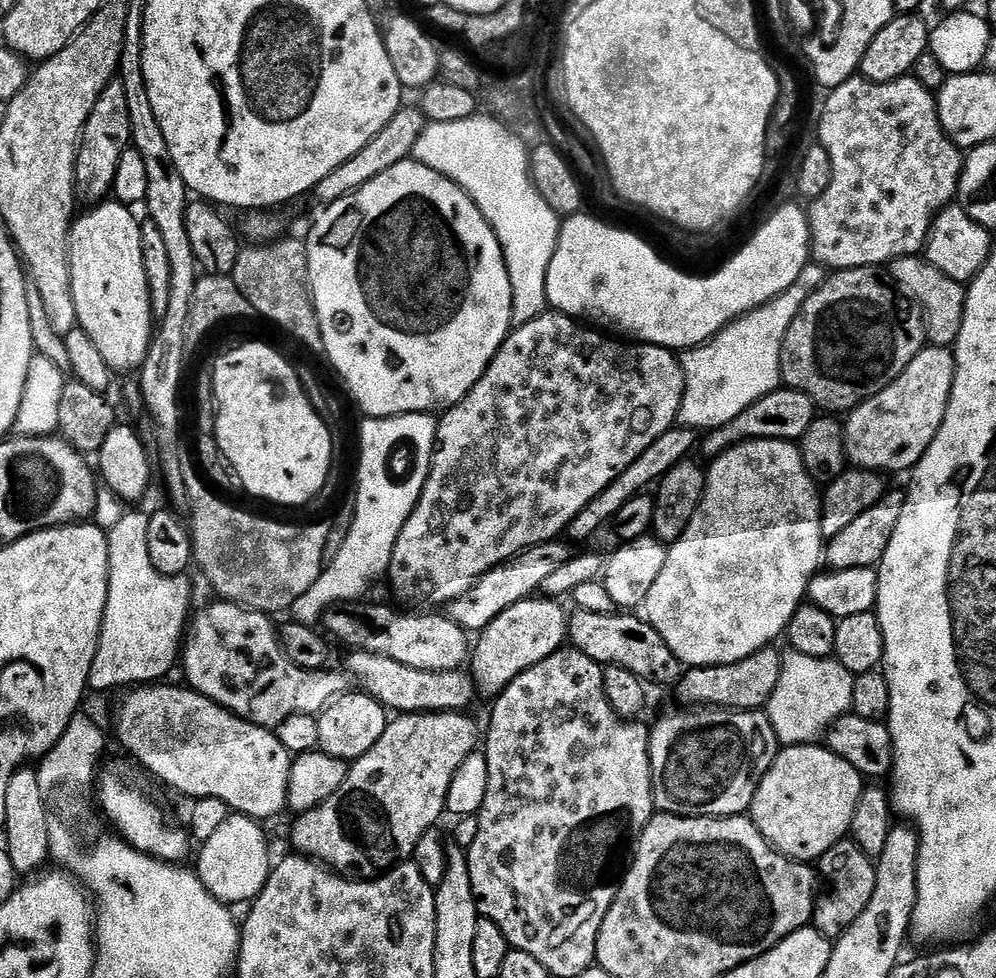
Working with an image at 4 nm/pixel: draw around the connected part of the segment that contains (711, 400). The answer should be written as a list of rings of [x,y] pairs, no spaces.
[[[810,262],[802,274],[798,274],[794,286],[787,288],[782,295],[733,320],[708,343],[683,353],[685,385],[679,419],[683,427],[697,430],[720,428],[738,418],[738,414],[758,402],[758,398],[781,387],[780,355],[786,334],[810,294],[821,288],[825,279],[825,265]]]

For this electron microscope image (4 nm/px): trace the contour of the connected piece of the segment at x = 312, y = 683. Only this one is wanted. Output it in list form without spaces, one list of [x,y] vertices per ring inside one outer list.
[[[216,600],[206,607],[193,621],[182,650],[182,668],[186,672],[185,680],[189,687],[216,704],[222,705],[240,719],[249,720],[262,728],[274,730],[288,717],[294,714],[318,714],[338,695],[345,695],[351,687],[351,677],[345,672],[328,672],[323,668],[310,670],[295,663],[294,659],[282,647],[277,630],[267,613],[232,601]]]

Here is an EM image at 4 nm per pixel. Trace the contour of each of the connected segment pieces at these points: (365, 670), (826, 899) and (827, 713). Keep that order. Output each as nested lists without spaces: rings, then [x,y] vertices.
[[[353,651],[347,669],[357,678],[362,678],[363,689],[373,695],[389,711],[403,714],[420,711],[465,711],[473,702],[478,685],[475,677],[464,671],[420,671],[408,668],[397,660],[365,651]]]
[[[851,838],[839,840],[820,857],[818,872],[823,883],[824,880],[828,883],[828,893],[825,896],[823,893],[816,903],[814,924],[825,936],[839,937],[866,910],[866,906],[870,906],[870,898],[876,889],[876,867],[873,857]]]
[[[792,654],[792,657],[789,655],[784,662],[782,678],[777,682],[774,694],[766,705],[766,715],[768,721],[772,723],[772,729],[776,732],[777,741],[784,746],[810,744],[820,738],[816,736],[822,735],[824,731],[827,733],[836,721],[843,719],[853,711],[856,679],[857,677],[845,670],[840,661],[835,658],[819,660],[799,654]]]

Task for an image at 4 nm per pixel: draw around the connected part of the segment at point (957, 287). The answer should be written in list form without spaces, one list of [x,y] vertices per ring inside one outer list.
[[[923,255],[899,256],[886,268],[896,287],[903,296],[909,296],[924,314],[924,335],[929,345],[948,348],[955,345],[964,321],[964,307],[968,301],[968,293],[961,281],[942,274]]]

